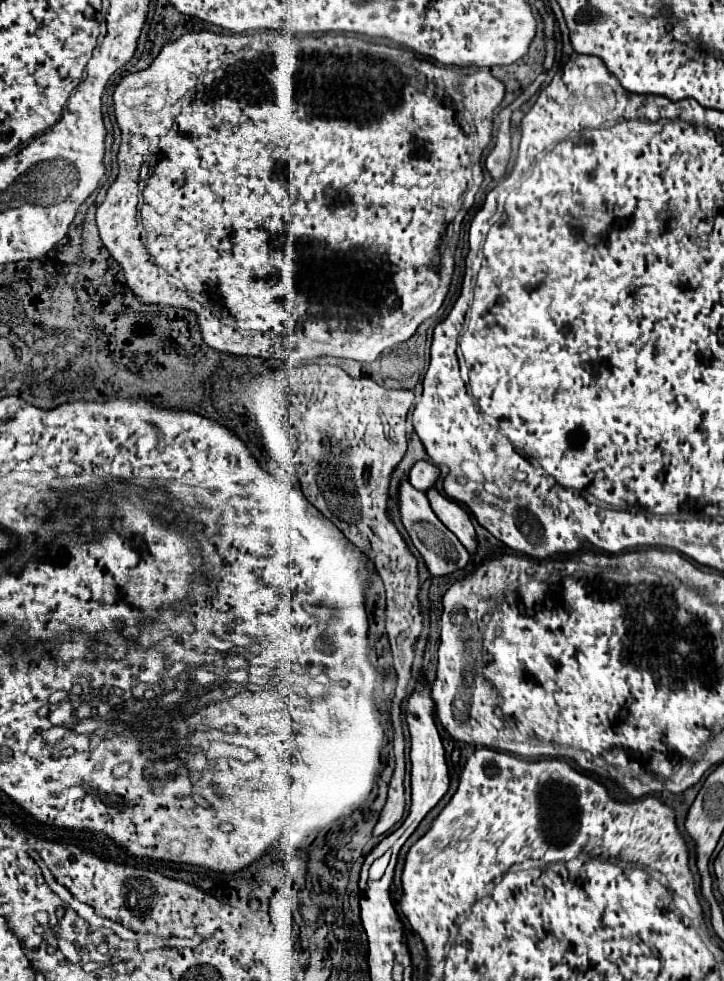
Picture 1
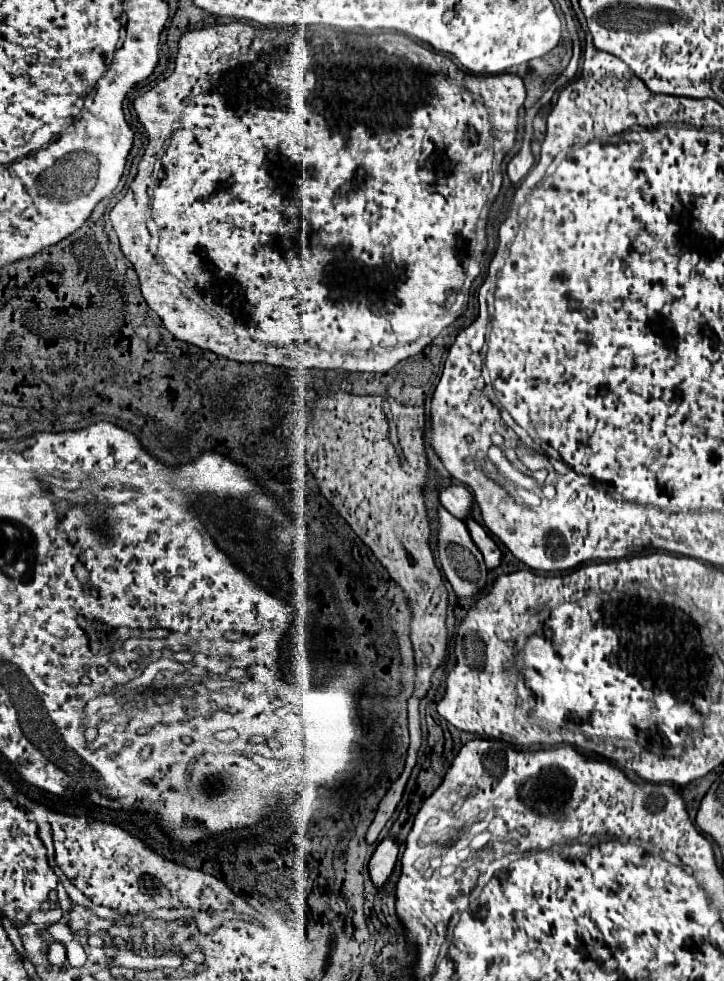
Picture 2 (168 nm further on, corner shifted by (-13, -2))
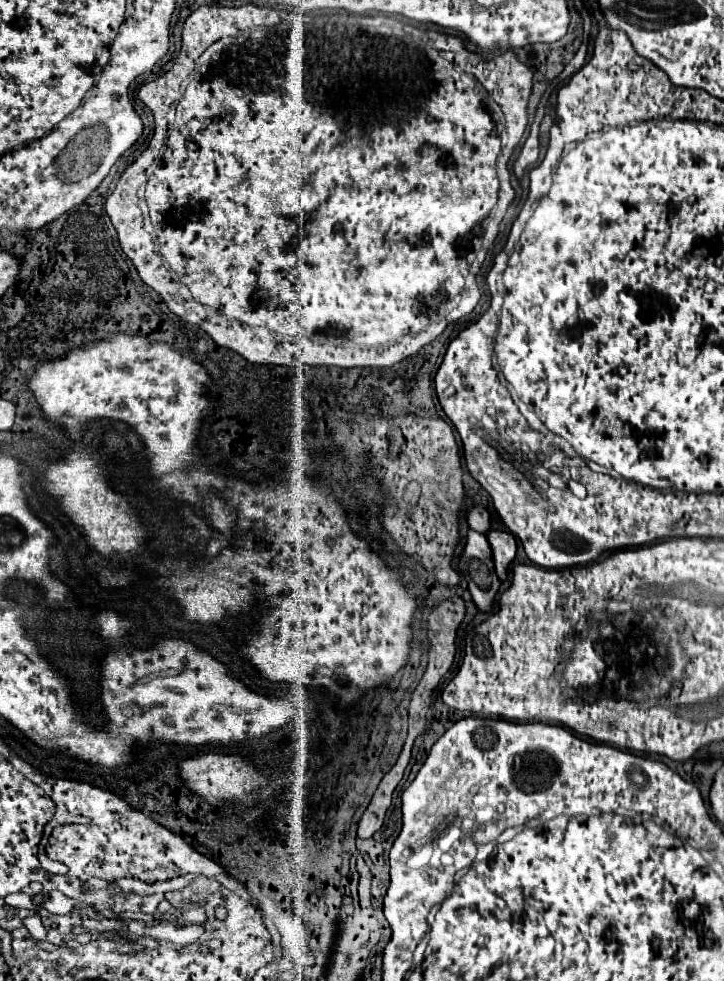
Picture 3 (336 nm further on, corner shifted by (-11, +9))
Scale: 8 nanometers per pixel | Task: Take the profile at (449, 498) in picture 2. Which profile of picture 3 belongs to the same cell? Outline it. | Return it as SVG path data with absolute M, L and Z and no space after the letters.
M471 505L467 507L467 523L471 529L479 531L479 533L487 533L489 531L489 513L485 507L481 505Z

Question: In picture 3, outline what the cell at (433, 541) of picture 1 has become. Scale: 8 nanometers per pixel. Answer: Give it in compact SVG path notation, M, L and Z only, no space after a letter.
M467 529L463 555L459 557L457 569L465 577L467 589L471 593L475 605L481 611L489 611L495 601L501 581L495 575L491 547L489 547L485 535L481 535L473 529Z

